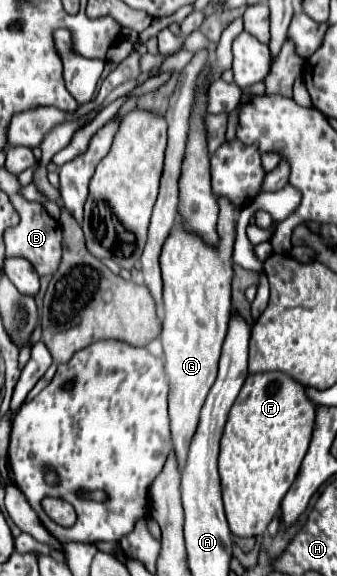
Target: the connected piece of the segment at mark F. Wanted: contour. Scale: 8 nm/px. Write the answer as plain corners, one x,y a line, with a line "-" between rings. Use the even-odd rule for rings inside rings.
257,373
249,375
239,397
235,399
225,429
221,437
219,451
219,477
221,493
225,503
225,515
229,529
237,537
259,537
265,535
267,525
277,515
281,499
289,491
291,483
297,477
299,465
309,449
313,437
313,425
317,419
317,403
311,401
305,393
305,387
291,379
285,373

